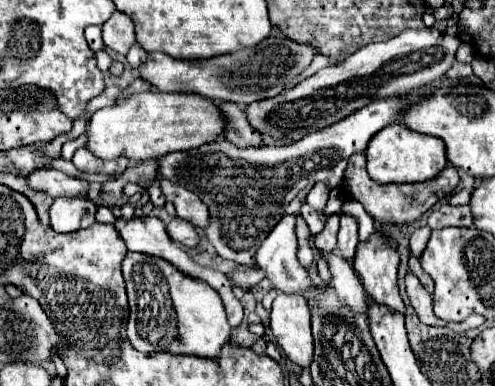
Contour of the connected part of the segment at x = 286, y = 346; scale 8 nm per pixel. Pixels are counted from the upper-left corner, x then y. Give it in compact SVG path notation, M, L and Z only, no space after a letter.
M280 293L272 305L270 327L284 355L298 367L310 367L314 343L310 331L310 311L304 297L298 293Z

